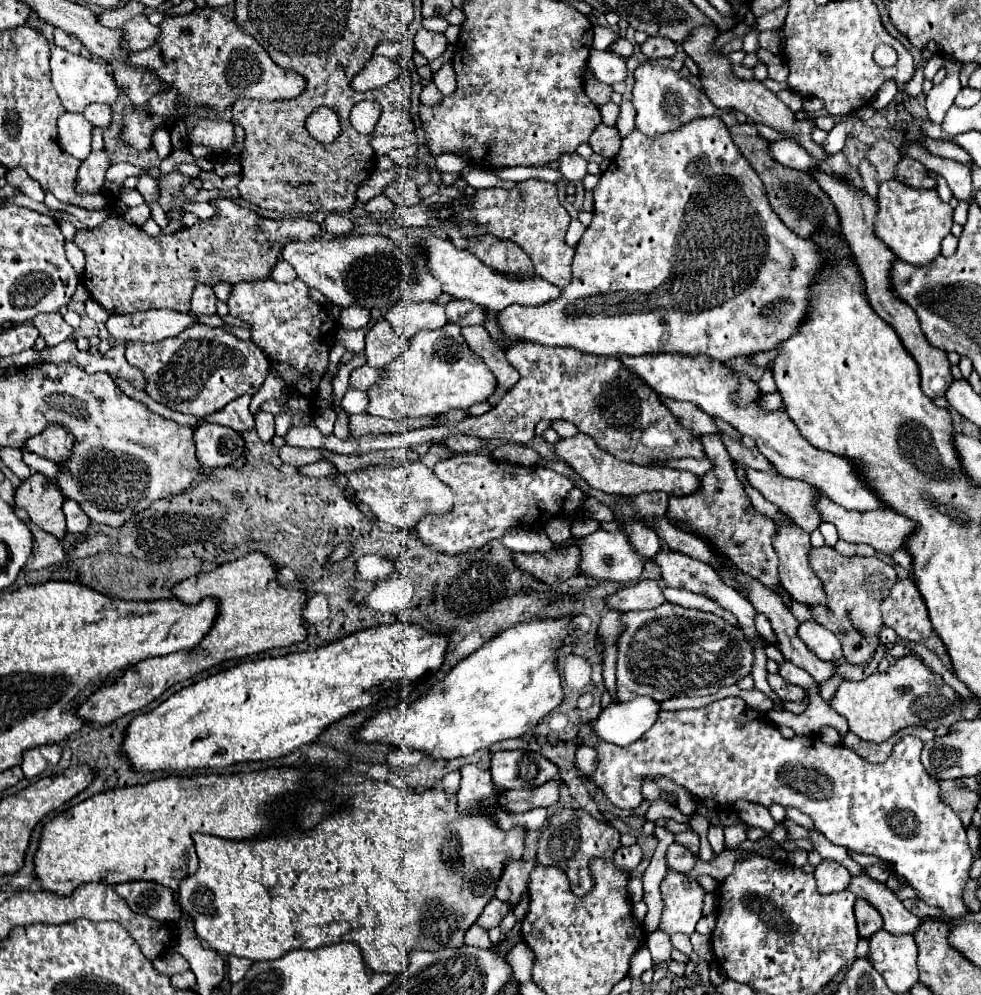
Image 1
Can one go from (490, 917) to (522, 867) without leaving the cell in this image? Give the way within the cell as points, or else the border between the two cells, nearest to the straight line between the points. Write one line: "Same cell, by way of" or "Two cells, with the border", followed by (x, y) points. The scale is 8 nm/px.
Two cells, with the border (495, 896), (498, 899), (500, 899), (500, 901), (508, 903), (508, 905), (511, 905), (513, 908)

